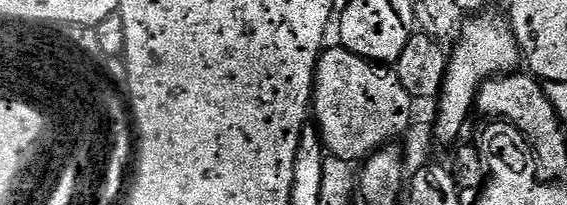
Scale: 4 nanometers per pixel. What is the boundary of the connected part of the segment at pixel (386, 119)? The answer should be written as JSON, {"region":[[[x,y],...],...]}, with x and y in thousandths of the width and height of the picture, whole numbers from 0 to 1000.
{"region":[[[600,224],[575,229],[559,293],[549,566],[582,761],[617,790],[649,780],[698,663],[713,668],[723,639],[730,600],[728,522],[728,473],[711,439],[698,346],[684,327],[644,293]]]}

